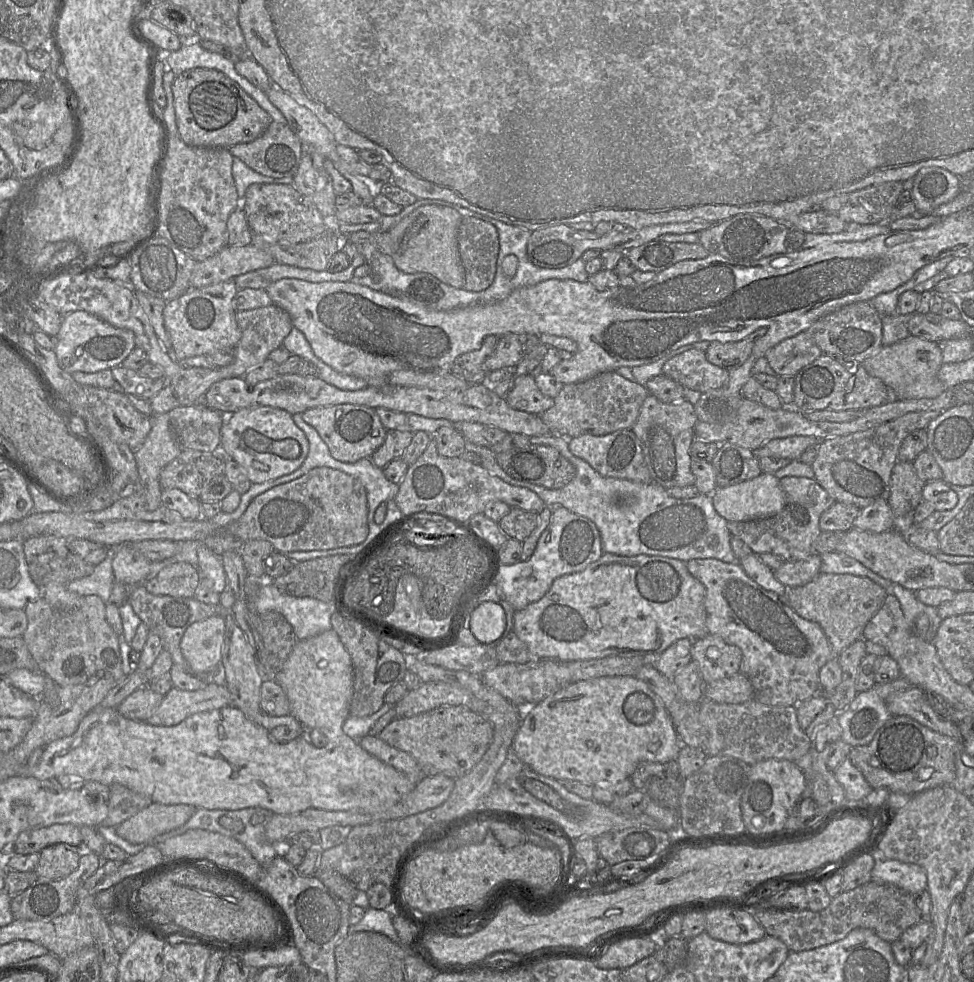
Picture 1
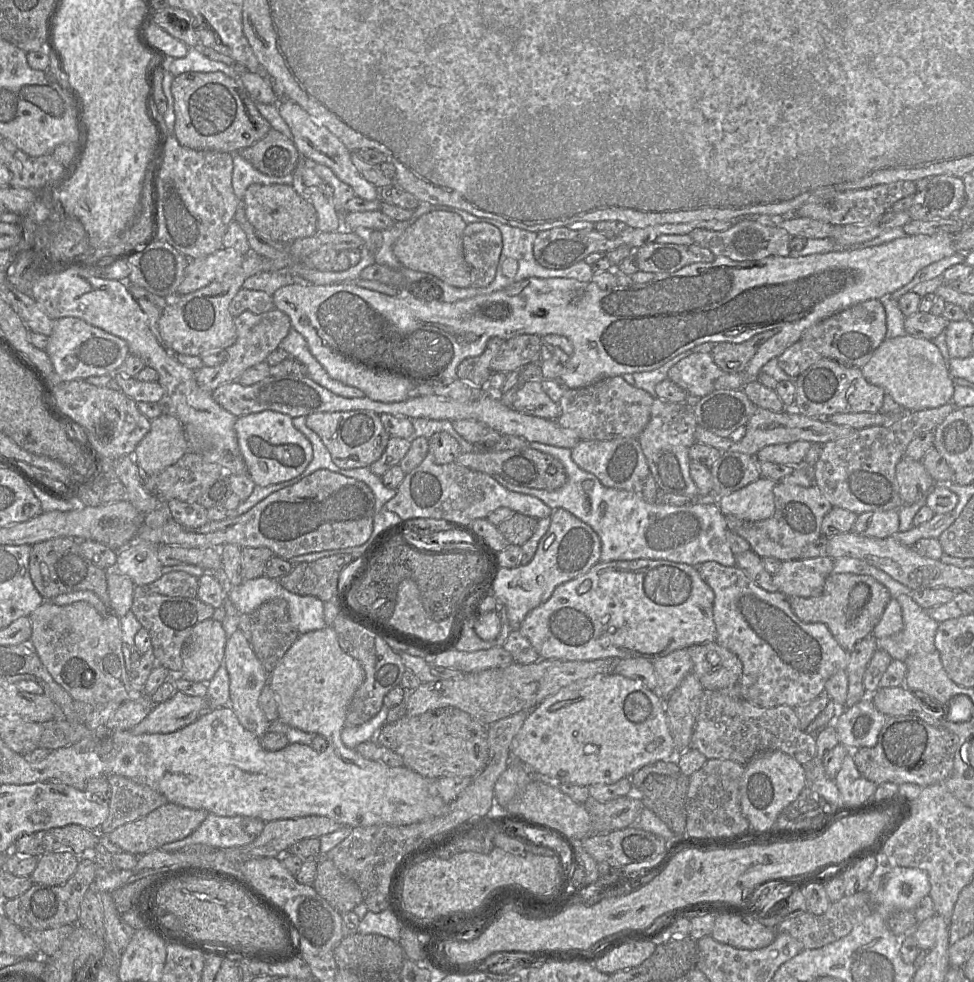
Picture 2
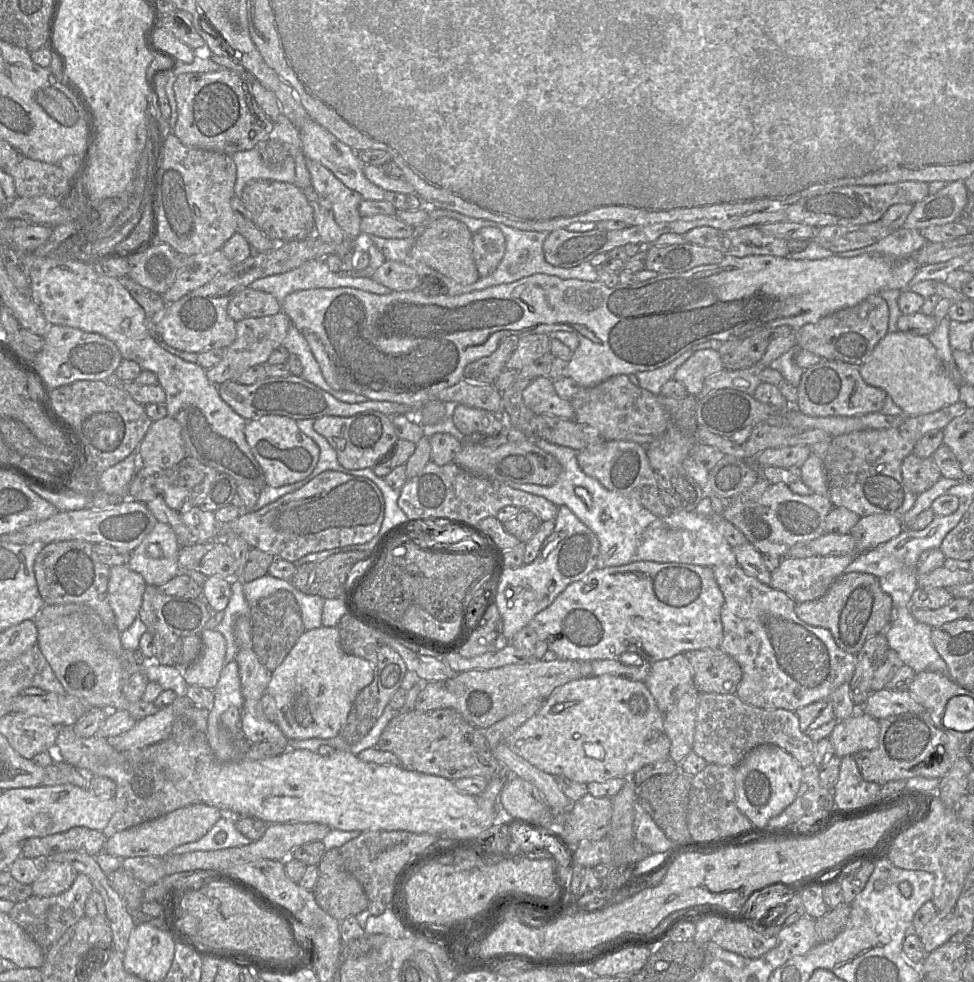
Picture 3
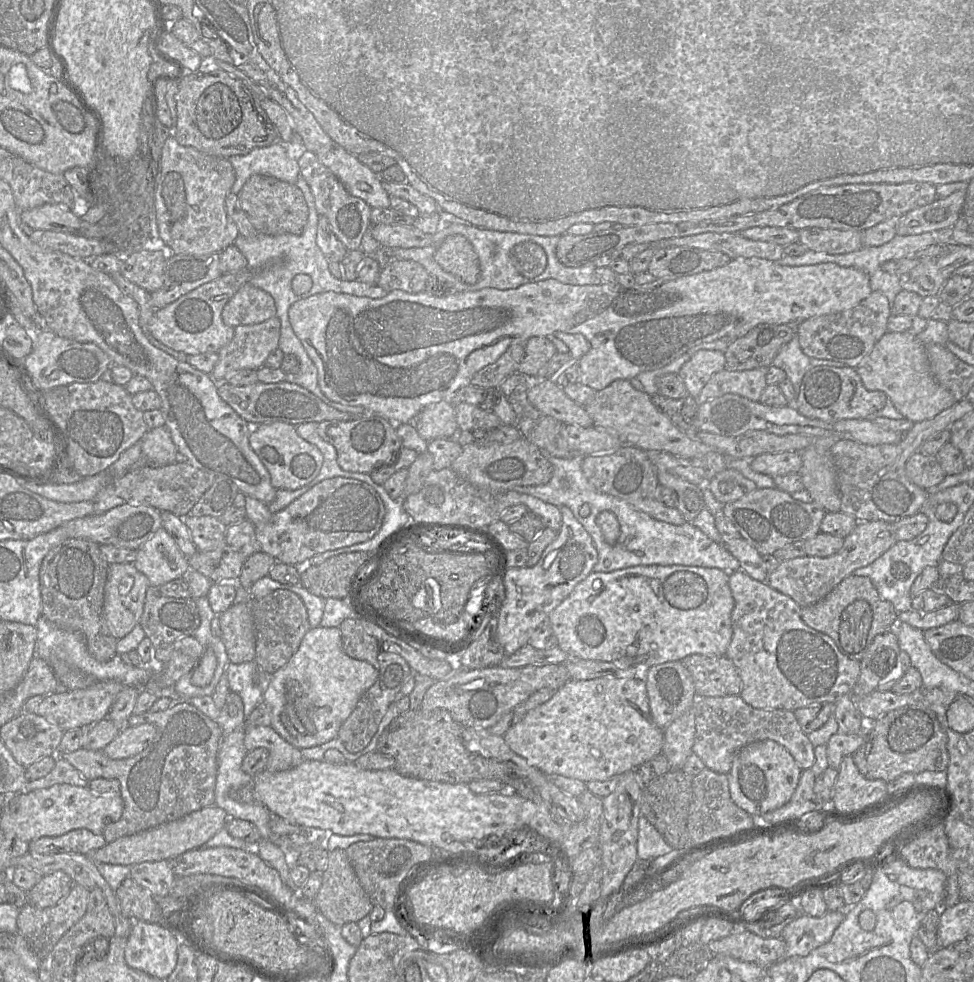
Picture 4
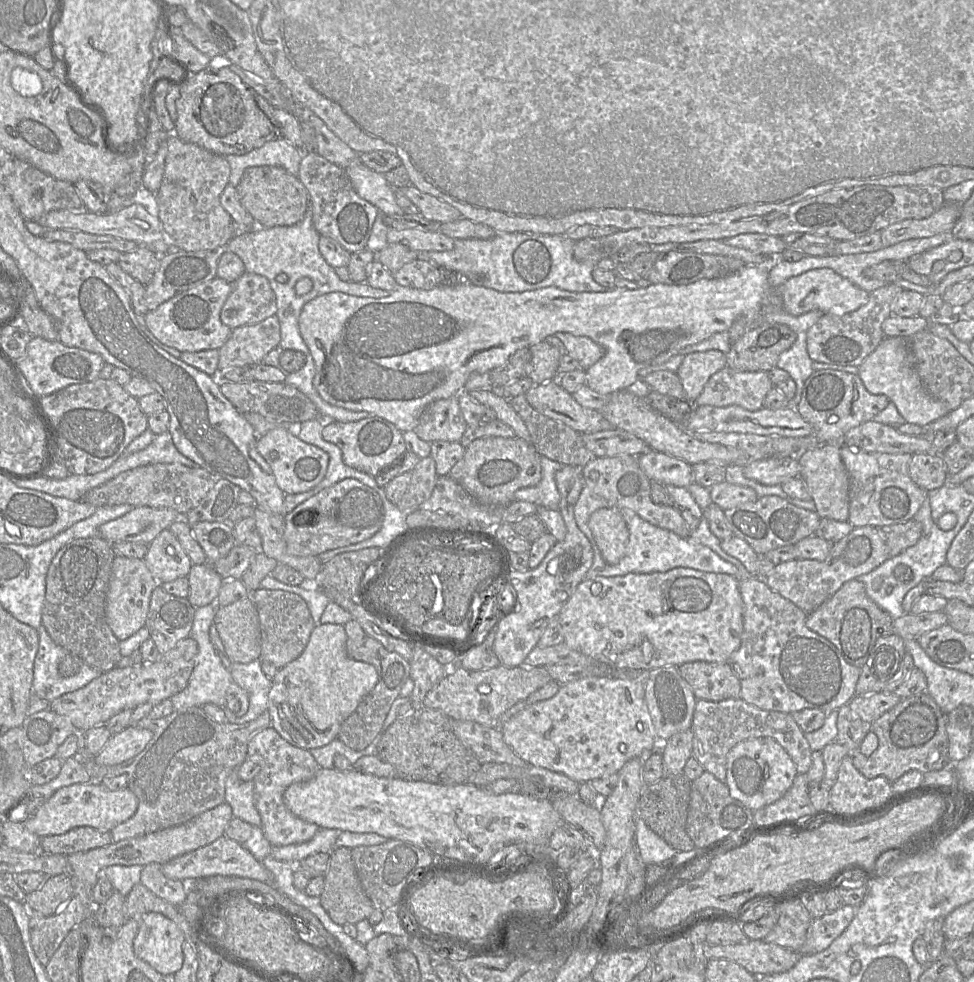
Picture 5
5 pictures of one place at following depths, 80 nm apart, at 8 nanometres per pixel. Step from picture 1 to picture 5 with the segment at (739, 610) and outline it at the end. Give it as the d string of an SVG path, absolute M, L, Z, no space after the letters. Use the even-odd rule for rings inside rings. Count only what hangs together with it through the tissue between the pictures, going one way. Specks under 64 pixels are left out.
M739 579L739 591L743 601L743 632L741 644L729 663L740 680L740 699L761 710L789 714L803 709L819 709L829 714L849 704L856 695L861 668L849 664L829 640L810 630L806 626L808 614L771 590L764 579Z

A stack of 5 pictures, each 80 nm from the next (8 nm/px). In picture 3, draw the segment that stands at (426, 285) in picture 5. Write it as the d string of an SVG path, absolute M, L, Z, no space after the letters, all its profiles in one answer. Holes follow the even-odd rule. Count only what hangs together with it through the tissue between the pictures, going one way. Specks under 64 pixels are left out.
M391 260L384 261L371 279L391 291L418 290L420 285L420 277L411 266Z

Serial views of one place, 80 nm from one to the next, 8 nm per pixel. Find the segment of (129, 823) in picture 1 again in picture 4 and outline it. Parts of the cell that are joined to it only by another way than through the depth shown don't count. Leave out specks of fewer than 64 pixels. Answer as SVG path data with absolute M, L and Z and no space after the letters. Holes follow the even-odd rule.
M217 805L202 808L154 828L118 838L88 855L95 863L132 866L142 862L171 860L189 850L203 846L220 829L226 827L229 817Z

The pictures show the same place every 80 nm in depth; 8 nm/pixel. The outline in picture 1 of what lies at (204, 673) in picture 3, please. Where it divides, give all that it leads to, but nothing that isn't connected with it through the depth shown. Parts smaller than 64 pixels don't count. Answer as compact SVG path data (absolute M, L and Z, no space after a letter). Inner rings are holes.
M217 613L205 620L194 622L186 629L180 648L192 674L207 672L220 663L224 630L224 616Z

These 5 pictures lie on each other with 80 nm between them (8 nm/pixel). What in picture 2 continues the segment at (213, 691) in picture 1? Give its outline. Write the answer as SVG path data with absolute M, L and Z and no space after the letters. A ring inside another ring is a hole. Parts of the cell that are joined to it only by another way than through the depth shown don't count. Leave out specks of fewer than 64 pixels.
M177 690L167 701L154 704L150 713L129 731L134 735L172 733L193 723L204 711L208 711L207 697L188 696Z

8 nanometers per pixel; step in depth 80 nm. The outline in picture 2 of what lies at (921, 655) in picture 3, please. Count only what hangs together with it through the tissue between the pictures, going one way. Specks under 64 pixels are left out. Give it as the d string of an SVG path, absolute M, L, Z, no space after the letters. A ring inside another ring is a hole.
M901 594L895 600L901 608L903 629L896 635L876 639L878 650L884 650L893 659L903 662L911 655L934 652L934 638L939 623L910 594Z

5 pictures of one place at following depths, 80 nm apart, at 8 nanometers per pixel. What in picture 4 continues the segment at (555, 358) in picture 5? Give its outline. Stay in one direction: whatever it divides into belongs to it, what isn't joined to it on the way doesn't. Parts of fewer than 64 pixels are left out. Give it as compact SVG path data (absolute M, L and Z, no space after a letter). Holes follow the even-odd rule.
M536 336L529 338L525 343L525 355L521 361L518 372L530 379L537 379L538 373L557 350L549 337Z

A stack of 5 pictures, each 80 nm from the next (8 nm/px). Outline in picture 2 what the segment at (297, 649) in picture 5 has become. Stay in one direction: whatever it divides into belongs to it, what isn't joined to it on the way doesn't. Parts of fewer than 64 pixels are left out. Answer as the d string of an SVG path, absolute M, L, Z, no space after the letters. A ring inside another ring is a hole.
M284 599L265 601L249 617L251 646L270 674L300 634L290 620L288 604Z

